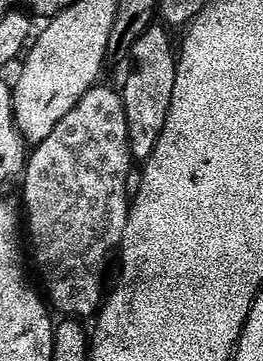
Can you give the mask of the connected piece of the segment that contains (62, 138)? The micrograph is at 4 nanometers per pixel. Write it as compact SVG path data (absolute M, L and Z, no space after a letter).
M103 85L91 87L80 98L78 105L74 105L74 109L58 121L54 133L50 133L46 141L35 144L33 151L36 152L27 156L22 176L22 211L26 216L27 234L28 231L32 234L32 255L44 282L42 291L57 316L84 321L87 315L95 316L99 312L106 298L104 266L111 255L113 258L117 254L124 239L130 210L126 177L134 170L134 160L128 144L126 110L123 109L121 92L116 89L111 91Z

